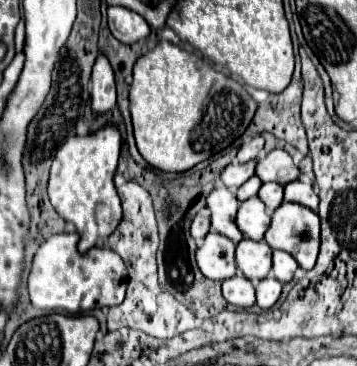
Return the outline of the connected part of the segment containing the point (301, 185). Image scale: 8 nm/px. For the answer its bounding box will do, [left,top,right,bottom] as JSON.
[283,180,319,212]

